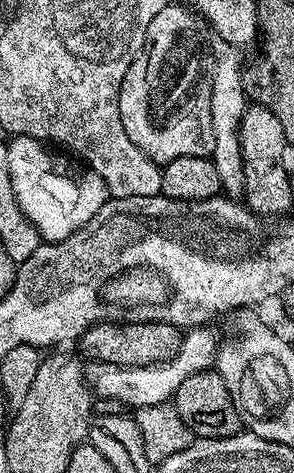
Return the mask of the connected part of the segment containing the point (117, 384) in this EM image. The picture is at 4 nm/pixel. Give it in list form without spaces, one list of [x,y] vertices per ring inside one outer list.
[[[208,326],[191,329],[181,339],[178,354],[167,364],[118,366],[110,362],[92,362],[87,365],[86,379],[97,397],[122,402],[128,410],[167,404],[175,397],[178,386],[190,378],[190,374],[209,371],[215,365],[218,343],[210,329]]]

